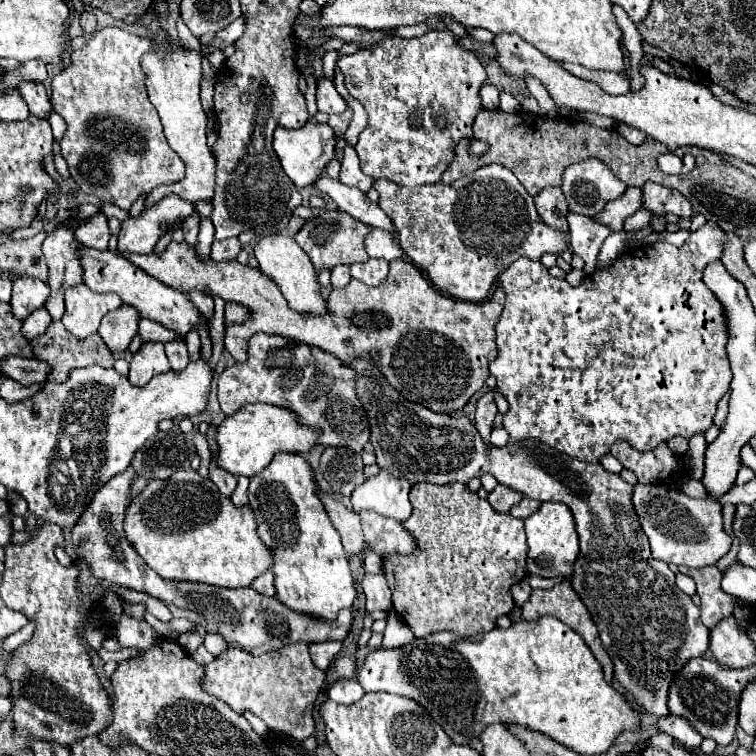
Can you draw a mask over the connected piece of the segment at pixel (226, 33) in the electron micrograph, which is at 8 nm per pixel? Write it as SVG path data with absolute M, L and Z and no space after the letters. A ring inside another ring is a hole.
M241 15L241 17L235 19L231 25L227 25L223 31L219 31L209 47L225 49L227 45L233 45L233 43L243 35L243 31L245 31L245 27L243 27L243 15Z

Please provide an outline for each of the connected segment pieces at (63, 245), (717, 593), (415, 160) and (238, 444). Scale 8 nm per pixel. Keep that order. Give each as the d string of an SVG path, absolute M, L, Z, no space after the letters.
M67 229L51 231L43 241L43 255L49 265L49 285L51 285L51 297L47 299L45 309L49 311L51 319L63 317L65 289L83 281L81 277L83 269L75 255L77 245L79 243L75 241L73 233Z
M684 565L678 566L679 572L695 579L697 583L697 595L701 597L701 621L707 625L707 629L717 627L721 619L733 617L735 605L745 605L741 599L729 597L721 589L722 574L715 565L701 568L690 568Z
M429 31L411 39L399 35L387 37L371 51L359 49L353 55L341 57L339 67L345 75L345 87L349 95L357 99L369 115L369 123L361 131L355 145L363 173L373 179L387 177L405 187L437 183L455 157L455 145L459 139L471 137L473 119L481 109L479 89L487 81L487 73L479 59L471 51L459 47L451 33Z
M253 403L253 405L241 407L235 415L227 417L217 427L217 443L219 443L217 463L219 467L223 467L225 471L231 471L233 475L253 477L263 467L267 467L267 463L271 463L275 453L279 451L307 453L319 445L317 439L319 439L319 431L315 431L313 427L303 427L295 411L287 411L275 405Z

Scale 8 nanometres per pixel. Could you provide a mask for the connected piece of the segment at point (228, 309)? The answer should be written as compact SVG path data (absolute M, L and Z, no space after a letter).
M225 303L225 323L241 323L247 319L247 311L239 307L237 303Z

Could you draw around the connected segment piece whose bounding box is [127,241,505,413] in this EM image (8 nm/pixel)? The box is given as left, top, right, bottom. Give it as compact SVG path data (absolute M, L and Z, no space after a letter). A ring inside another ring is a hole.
M171 241L161 255L127 255L127 259L157 281L179 291L189 293L191 289L199 289L249 307L249 321L225 329L225 349L239 363L247 359L249 337L259 331L315 345L335 355L343 365L355 359L355 355L371 355L385 379L405 399L437 413L453 413L463 409L471 395L485 385L489 361L497 355L495 321L499 321L503 311L503 287L497 287L483 303L457 301L435 291L423 271L405 259L389 263L389 275L379 287L367 287L351 279L347 287L333 289L327 299L329 313L323 317L289 309L279 287L259 269L251 269L237 259L219 263L201 259L197 249L185 241Z

